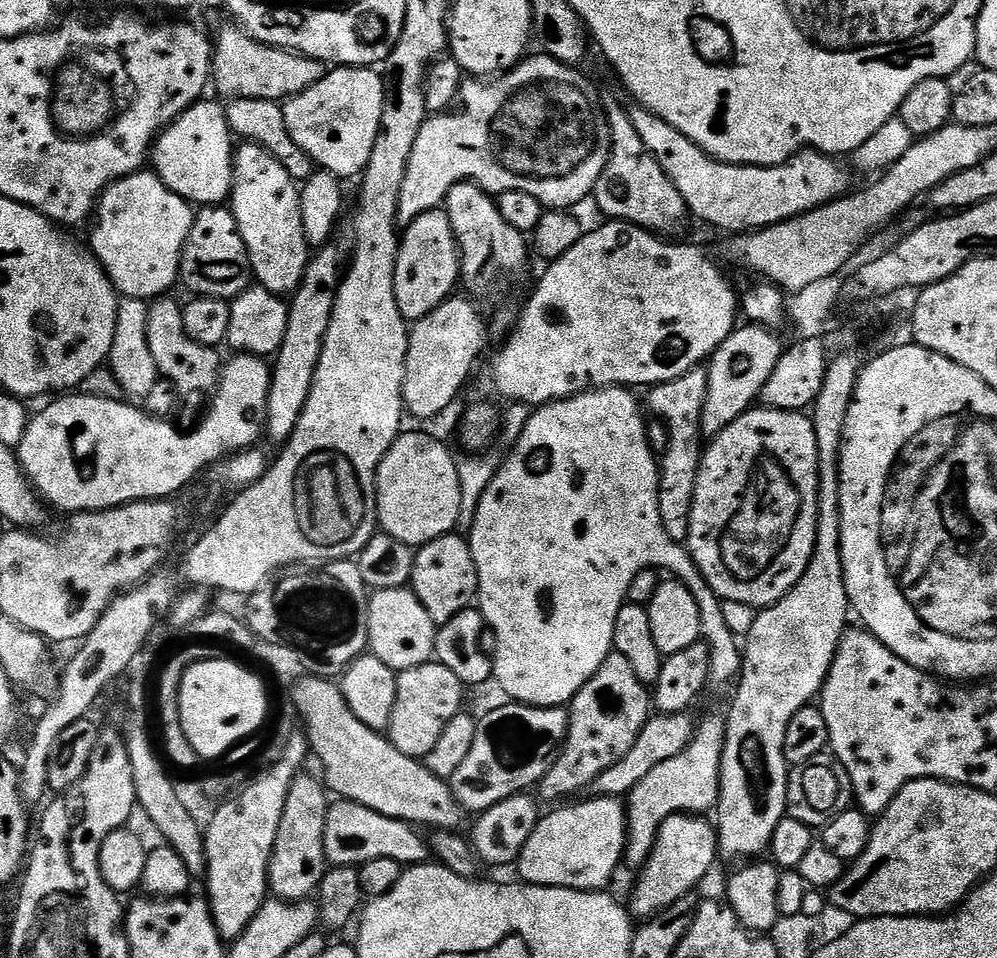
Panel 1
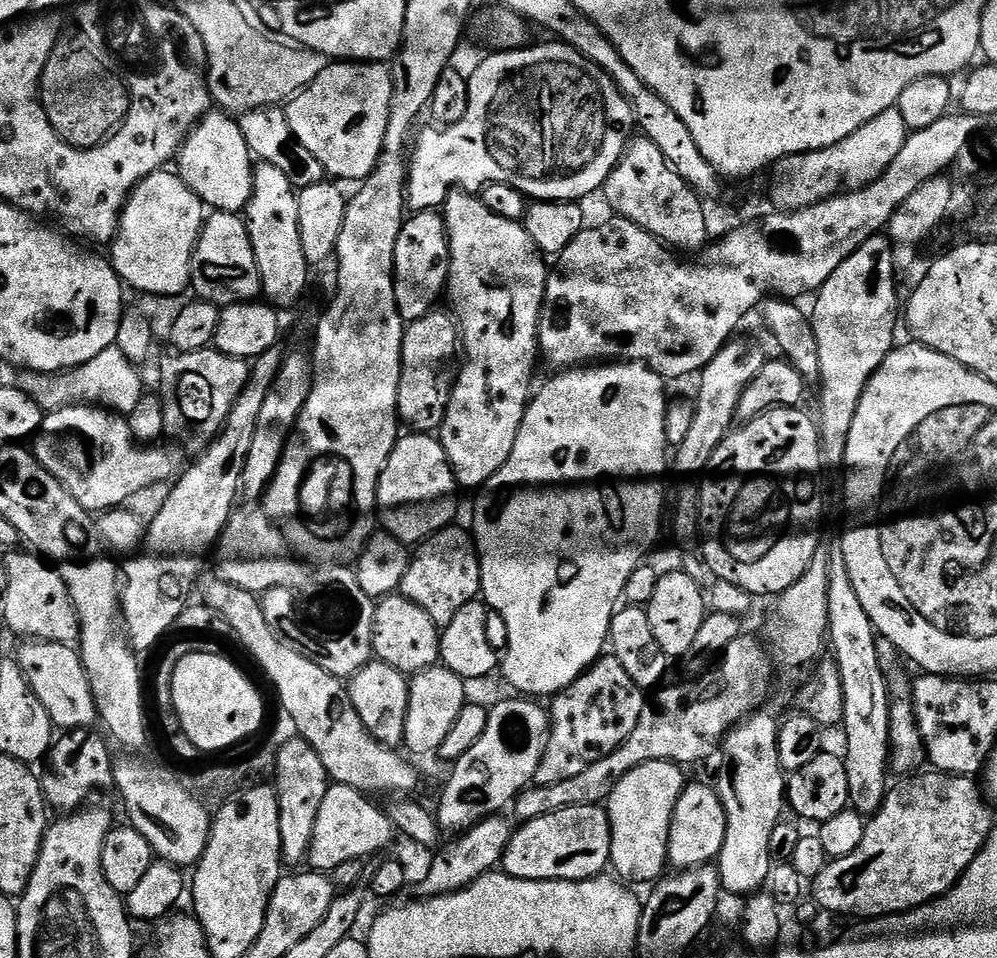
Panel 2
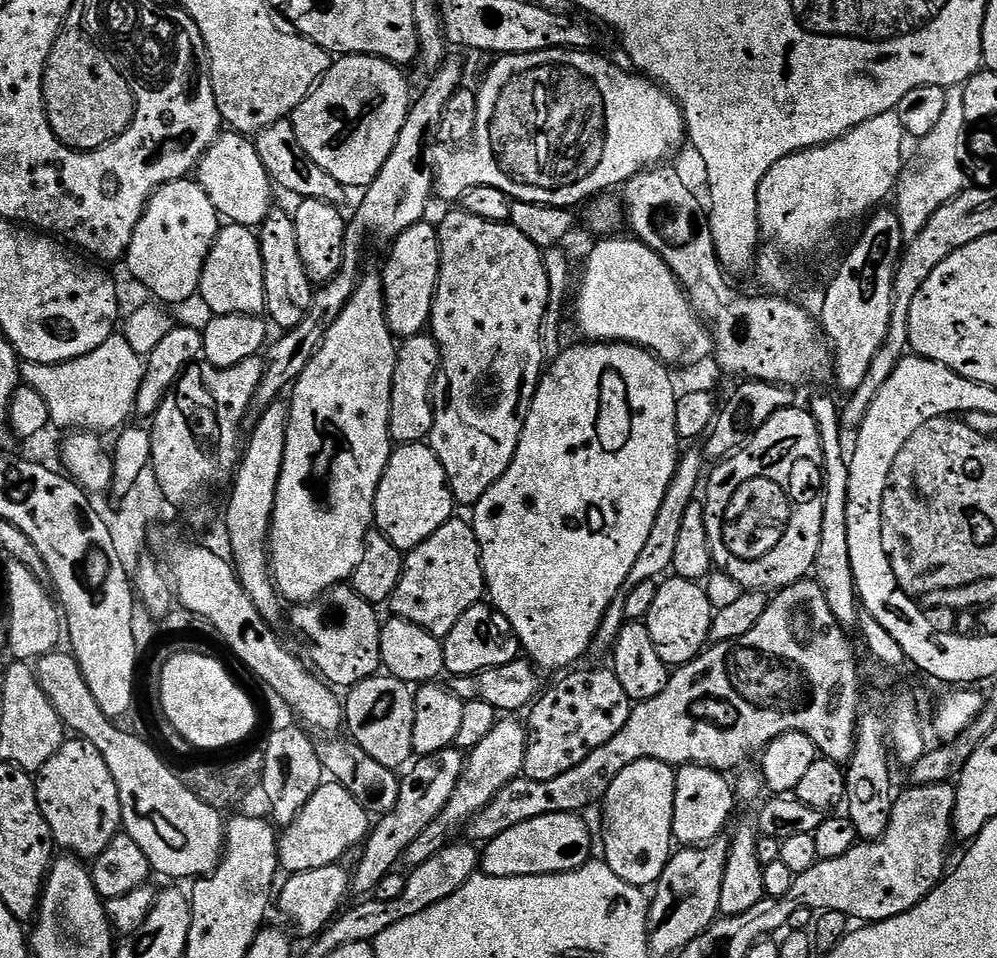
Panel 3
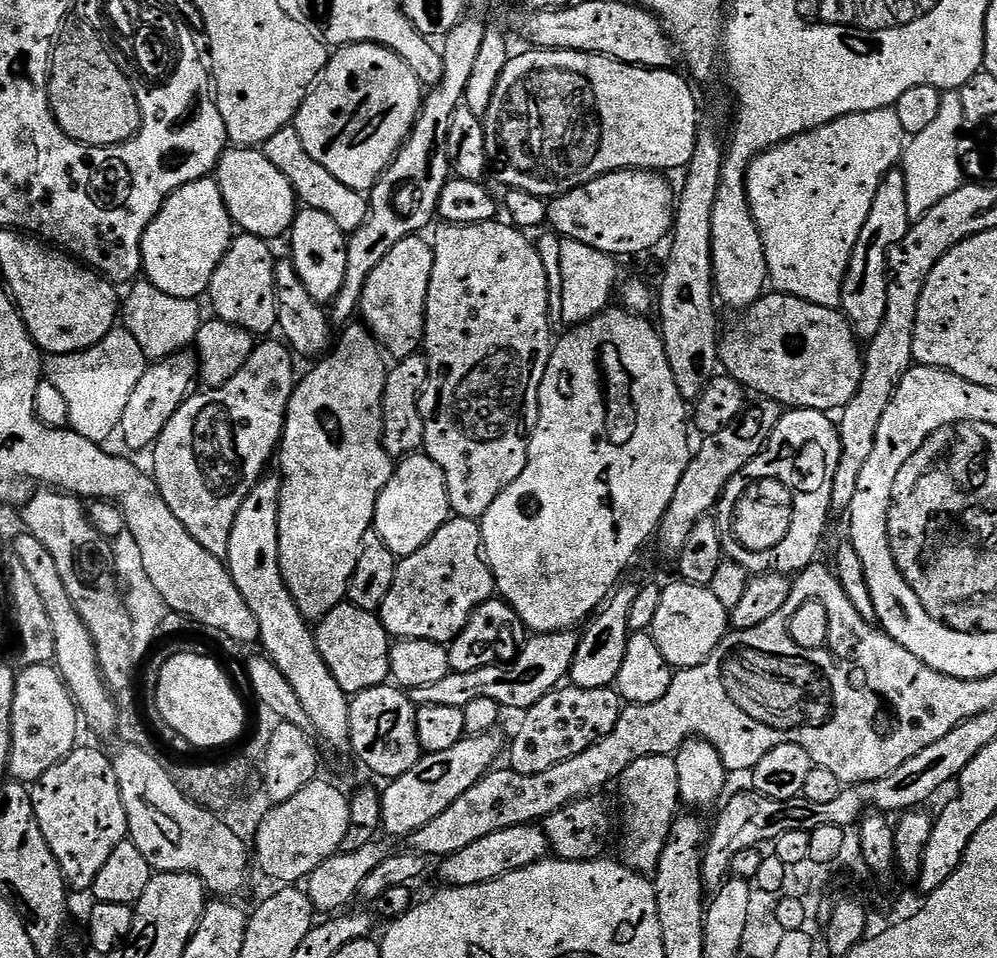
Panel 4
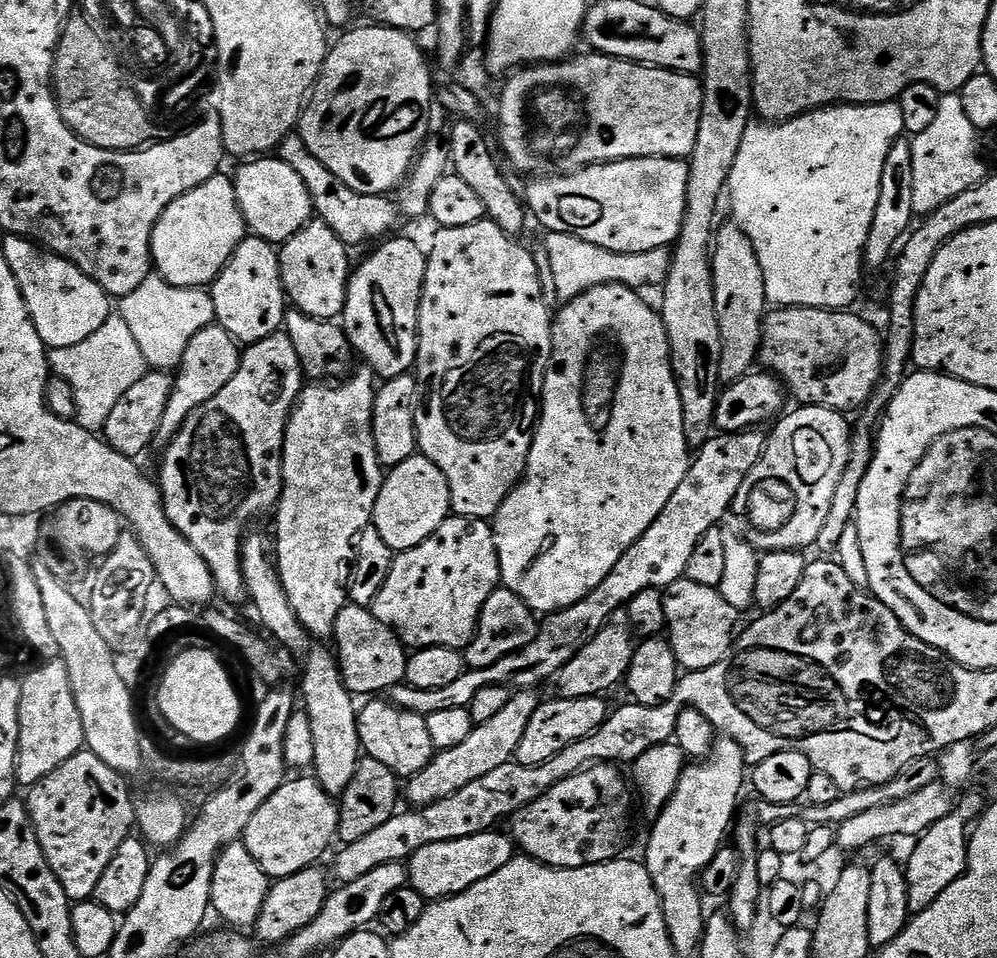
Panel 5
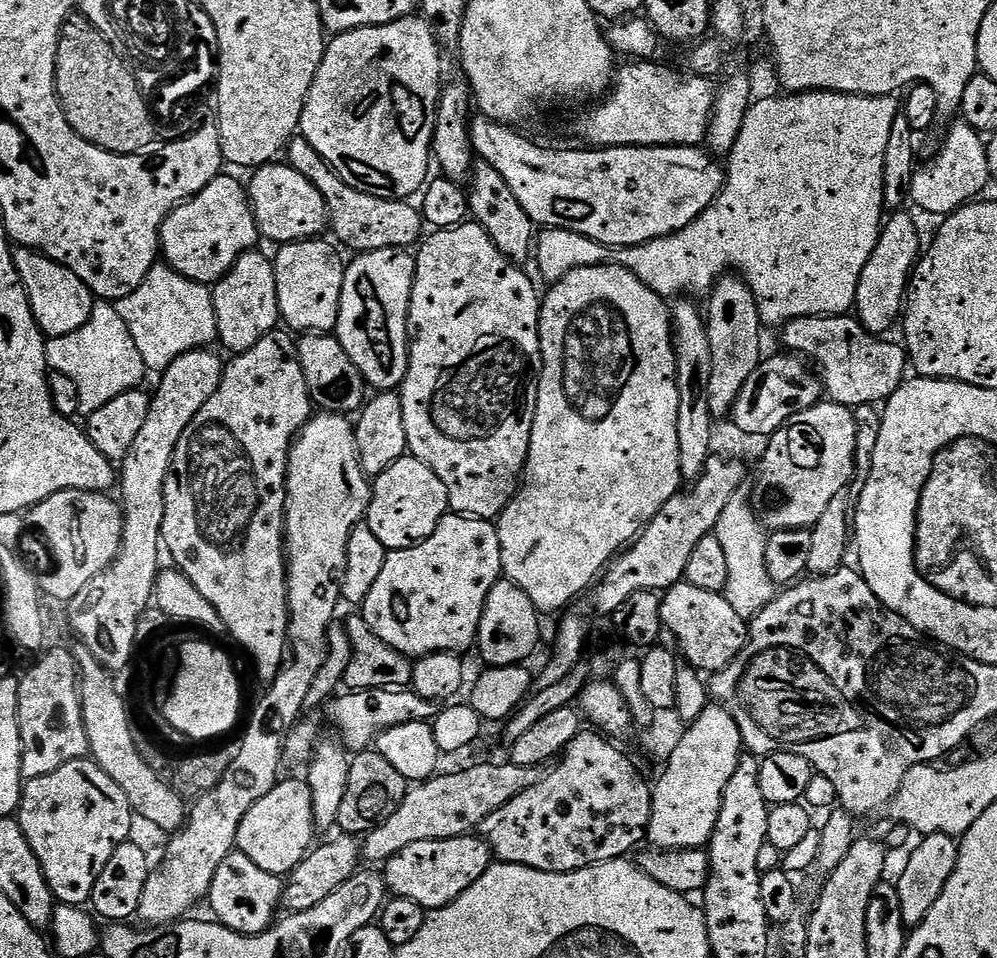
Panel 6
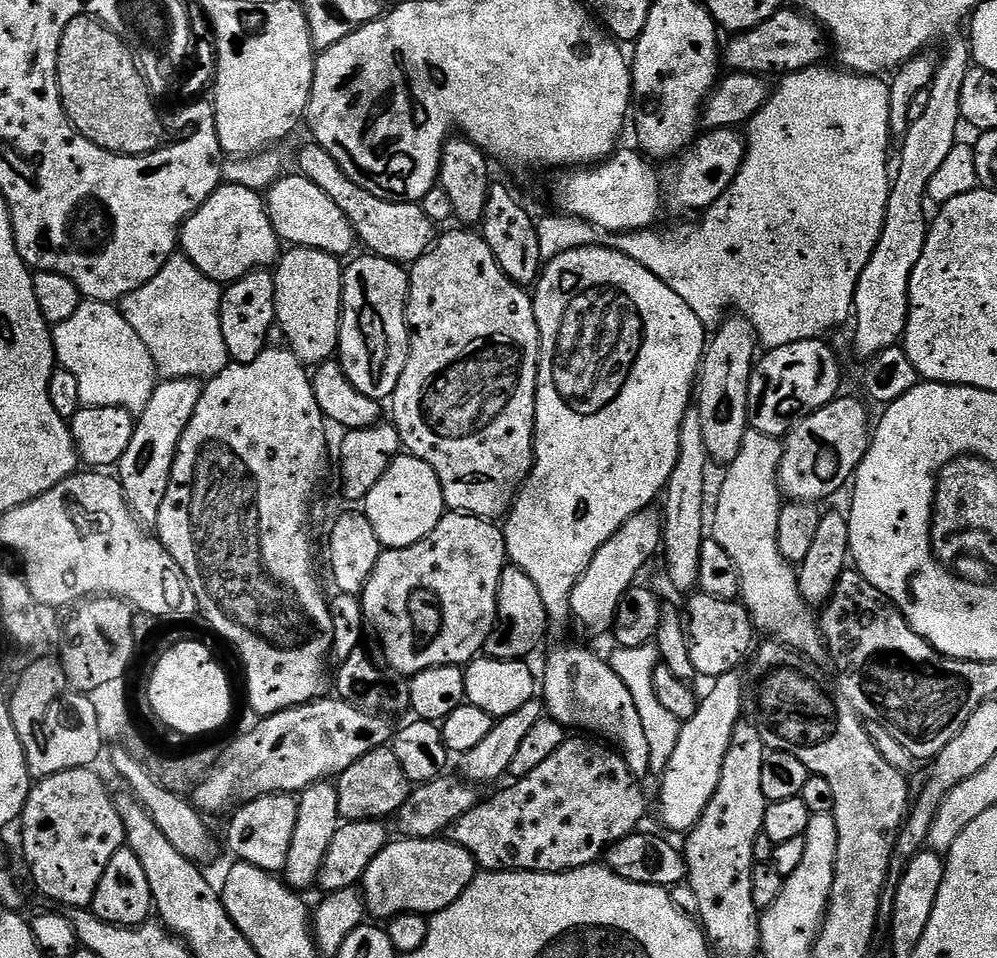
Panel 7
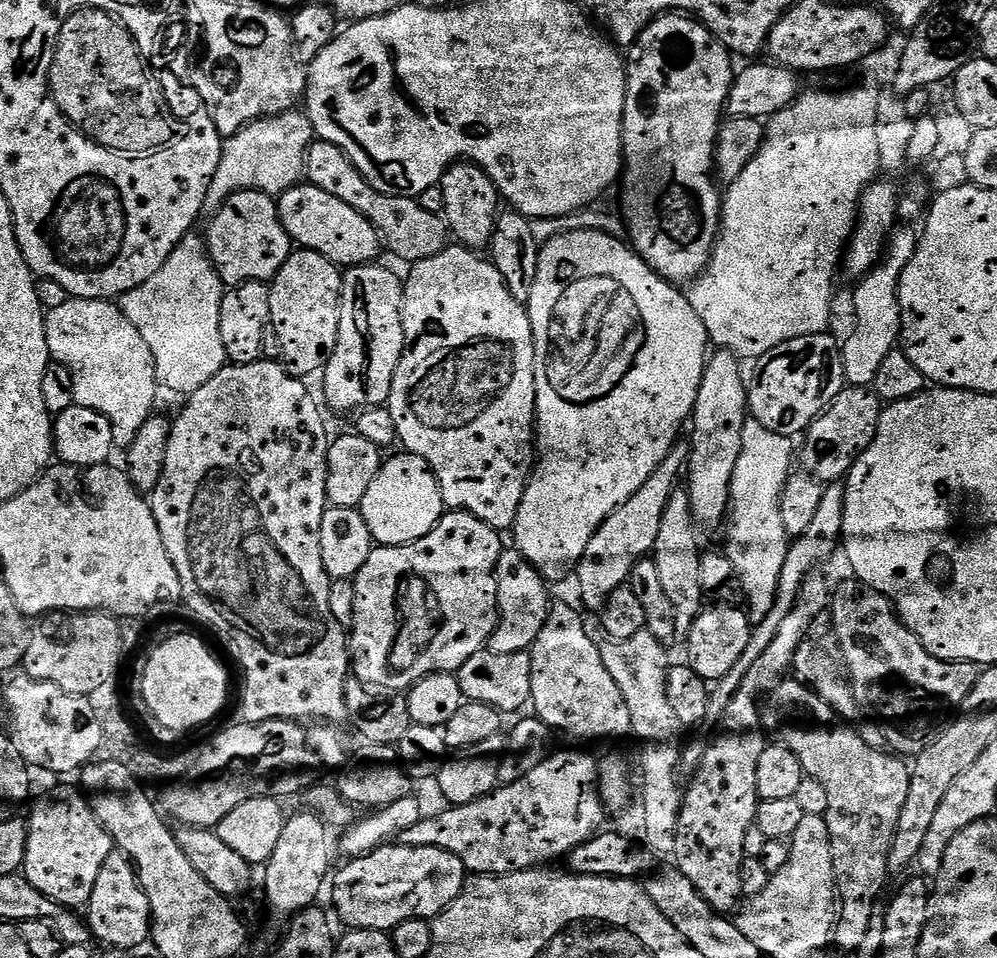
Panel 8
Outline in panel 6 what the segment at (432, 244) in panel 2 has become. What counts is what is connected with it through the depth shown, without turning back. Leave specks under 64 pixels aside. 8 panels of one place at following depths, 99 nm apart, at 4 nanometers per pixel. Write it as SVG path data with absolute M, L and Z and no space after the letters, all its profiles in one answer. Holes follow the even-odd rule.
M383 248L373 252L362 252L351 257L344 270L340 313L334 329L337 340L342 342L342 350L350 354L350 362L358 366L364 376L364 383L372 390L396 390L404 382L408 369L408 311L416 273L416 257L402 248Z

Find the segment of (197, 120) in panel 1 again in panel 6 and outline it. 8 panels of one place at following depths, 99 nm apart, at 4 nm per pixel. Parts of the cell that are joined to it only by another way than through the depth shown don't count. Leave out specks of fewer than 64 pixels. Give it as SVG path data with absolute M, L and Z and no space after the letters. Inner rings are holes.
M273 162L263 164L262 167L255 169L251 173L252 181L247 181L248 201L252 203L252 213L256 219L256 229L260 231L261 237L266 241L273 240L273 245L292 244L295 240L310 240L321 235L320 232L329 227L328 207L318 194L318 190L298 170L294 170L287 162Z

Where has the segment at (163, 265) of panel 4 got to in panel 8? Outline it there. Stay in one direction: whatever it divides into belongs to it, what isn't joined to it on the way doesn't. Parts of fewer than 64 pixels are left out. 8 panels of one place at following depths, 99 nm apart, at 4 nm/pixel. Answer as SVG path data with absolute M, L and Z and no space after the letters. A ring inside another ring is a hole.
M235 192L209 220L208 257L228 288L272 281L294 251L292 239L280 221L277 201L265 192Z

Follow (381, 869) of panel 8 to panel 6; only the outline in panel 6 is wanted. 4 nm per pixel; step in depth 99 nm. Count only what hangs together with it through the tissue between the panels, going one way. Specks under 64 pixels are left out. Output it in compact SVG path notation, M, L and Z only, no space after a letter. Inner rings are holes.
M469 834L458 838L414 842L386 861L382 875L392 896L410 898L410 902L418 902L418 906L431 910L457 900L466 889L474 886L474 882L478 882L478 878L482 878L482 874L486 874L493 862L488 843L481 840L479 835Z

